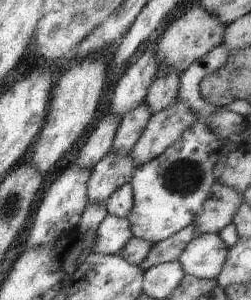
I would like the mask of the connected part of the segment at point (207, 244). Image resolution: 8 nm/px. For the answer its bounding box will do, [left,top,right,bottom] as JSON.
[178,234,228,281]

